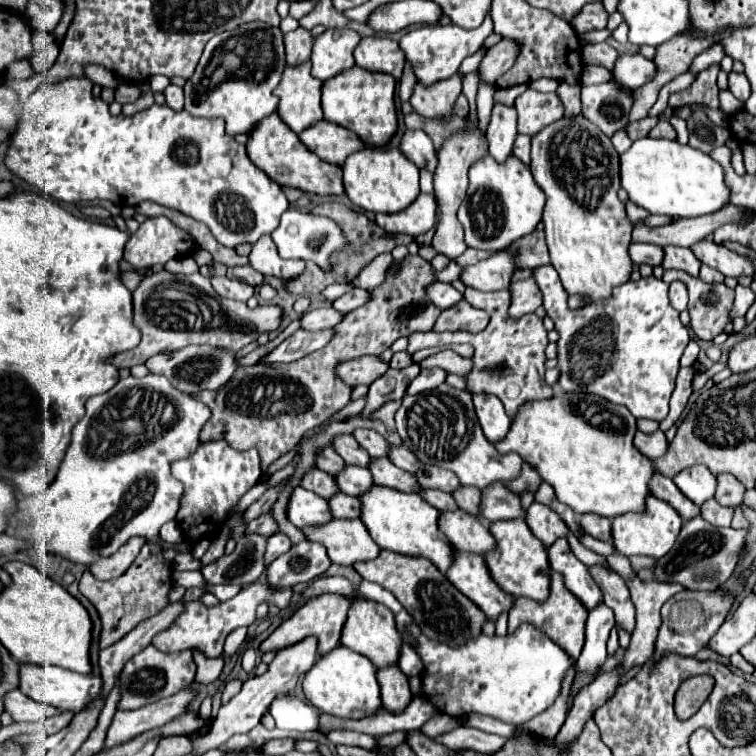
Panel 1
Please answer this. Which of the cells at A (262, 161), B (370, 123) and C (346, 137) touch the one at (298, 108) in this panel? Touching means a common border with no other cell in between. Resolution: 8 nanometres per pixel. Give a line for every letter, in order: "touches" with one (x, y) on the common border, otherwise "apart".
A: touches (286, 124)
B: touches (320, 100)
C: touches (310, 126)

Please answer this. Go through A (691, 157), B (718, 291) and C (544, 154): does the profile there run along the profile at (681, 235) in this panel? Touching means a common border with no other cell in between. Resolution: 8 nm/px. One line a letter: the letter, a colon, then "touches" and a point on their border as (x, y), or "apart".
A: touches (701, 214)
B: apart
C: touches (631, 232)

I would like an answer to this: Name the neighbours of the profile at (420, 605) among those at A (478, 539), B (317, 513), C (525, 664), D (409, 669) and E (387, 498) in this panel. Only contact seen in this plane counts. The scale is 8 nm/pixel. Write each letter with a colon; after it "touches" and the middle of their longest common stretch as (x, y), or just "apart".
A: apart
B: apart
C: touches (412, 617)
D: apart
E: touches (416, 556)

